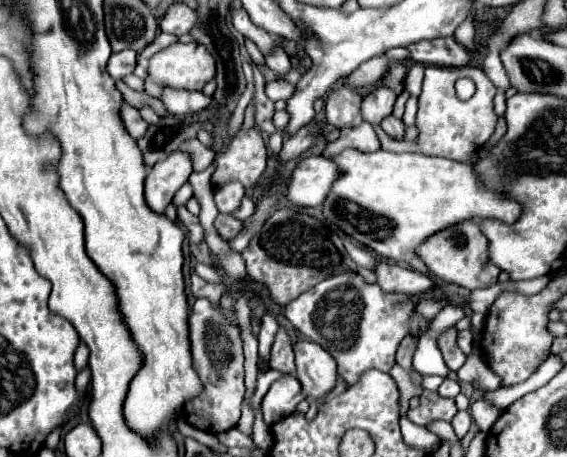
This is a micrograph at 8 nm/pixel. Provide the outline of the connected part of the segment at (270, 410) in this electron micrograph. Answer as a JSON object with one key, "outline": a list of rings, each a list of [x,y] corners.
{"outline":[[[286,376],[274,382],[260,402],[266,426],[274,426],[274,422],[280,422],[282,418],[286,418],[286,414],[292,414],[302,400],[302,386],[294,376]]]}

